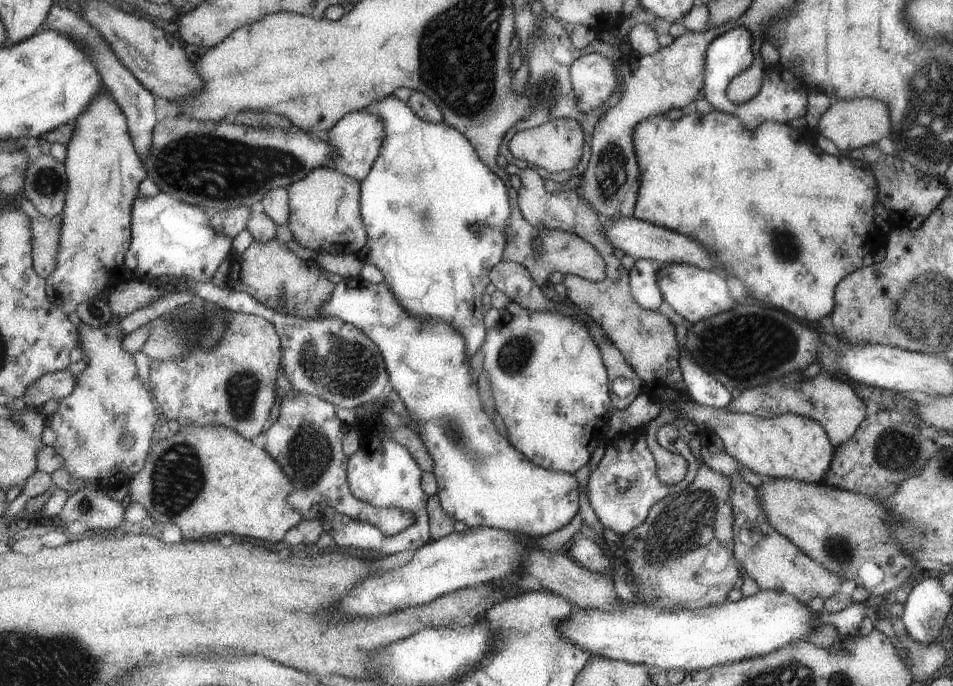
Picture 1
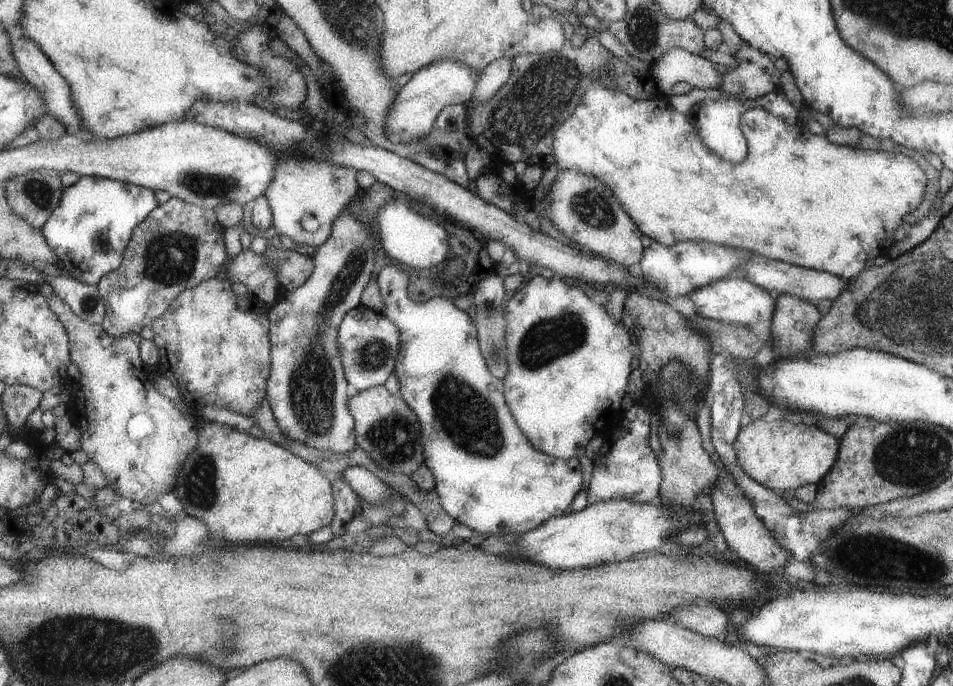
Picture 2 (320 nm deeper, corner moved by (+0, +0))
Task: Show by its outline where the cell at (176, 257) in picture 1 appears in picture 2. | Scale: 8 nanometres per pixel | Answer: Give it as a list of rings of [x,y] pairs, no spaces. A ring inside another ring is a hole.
[[[83,175],[65,189],[59,208],[43,226],[43,234],[55,254],[59,254],[64,273],[80,282],[98,286],[103,276],[123,264],[135,228],[159,206],[156,192],[149,188]]]

